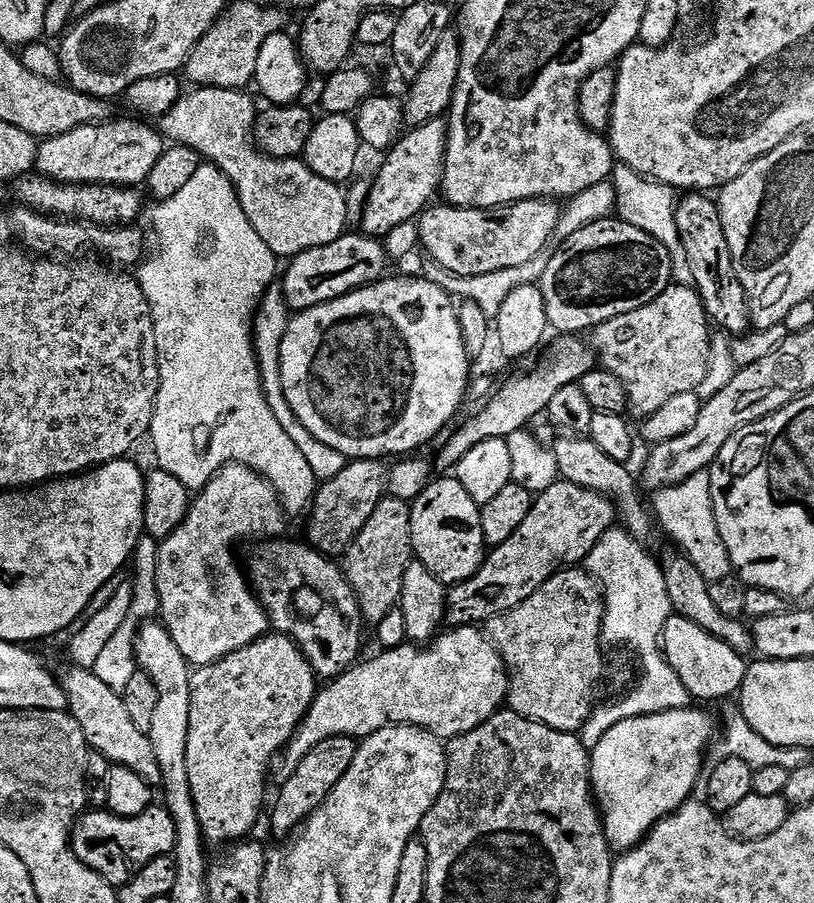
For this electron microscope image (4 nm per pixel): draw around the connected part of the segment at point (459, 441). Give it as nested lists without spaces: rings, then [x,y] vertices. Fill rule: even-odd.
[[[564,334],[559,339],[560,341],[545,354],[544,361],[529,376],[510,377],[501,388],[497,387],[492,395],[484,401],[484,406],[479,412],[471,413],[467,417],[469,420],[445,442],[444,449],[440,452],[440,457],[435,457],[434,464],[437,469],[455,469],[456,464],[462,462],[462,458],[466,458],[466,454],[470,454],[470,450],[474,450],[474,446],[479,446],[479,444],[487,440],[506,440],[507,436],[513,434],[515,431],[527,429],[535,416],[543,417],[547,413],[550,406],[550,398],[554,398],[554,394],[558,394],[558,390],[562,390],[562,386],[579,384],[580,379],[585,374],[597,367],[598,357],[587,339],[581,338],[576,334]]]

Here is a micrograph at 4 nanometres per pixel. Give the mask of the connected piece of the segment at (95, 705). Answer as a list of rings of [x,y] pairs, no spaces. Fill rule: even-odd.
[[[69,666],[62,674],[62,685],[68,698],[67,711],[82,726],[82,734],[88,740],[88,747],[93,752],[101,752],[112,764],[134,770],[145,782],[156,786],[161,783],[158,758],[154,758],[154,746],[148,740],[148,733],[138,730],[130,722],[123,695],[115,693],[106,686],[94,672],[84,668]]]

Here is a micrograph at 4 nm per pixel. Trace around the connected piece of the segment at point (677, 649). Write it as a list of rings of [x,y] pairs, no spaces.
[[[675,614],[671,616],[664,627],[662,651],[664,659],[674,670],[674,674],[678,674],[682,686],[686,686],[689,697],[696,702],[704,702],[700,700],[724,700],[727,696],[735,697],[746,678],[746,670],[749,666],[749,661],[734,650],[730,650],[730,646],[726,646],[726,642],[714,638],[714,634],[702,630],[702,626],[694,626],[694,622]]]

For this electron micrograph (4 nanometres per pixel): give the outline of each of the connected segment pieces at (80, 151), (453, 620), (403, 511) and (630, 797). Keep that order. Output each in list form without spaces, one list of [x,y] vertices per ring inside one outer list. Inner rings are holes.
[[[109,119],[103,124],[87,124],[78,126],[68,133],[58,134],[45,139],[37,147],[35,171],[41,176],[48,176],[51,180],[58,180],[62,184],[115,184],[117,186],[140,186],[145,183],[154,170],[154,162],[164,153],[166,140],[151,123],[141,122],[139,119],[115,120]]]
[[[558,479],[533,499],[530,514],[526,514],[522,526],[518,526],[518,530],[514,530],[514,534],[510,534],[506,542],[495,545],[485,555],[484,564],[473,576],[447,589],[444,601],[445,621],[452,628],[470,628],[483,625],[495,616],[514,610],[514,606],[526,602],[526,598],[530,598],[530,594],[534,594],[534,590],[538,590],[538,586],[545,584],[554,573],[565,566],[576,566],[587,561],[590,550],[594,550],[602,534],[610,531],[617,520],[616,505],[609,497],[600,492],[586,490],[582,486],[574,486],[569,480]]]
[[[391,498],[380,500],[374,514],[370,514],[370,522],[362,526],[343,557],[344,576],[354,590],[365,625],[375,626],[382,622],[382,618],[386,618],[386,614],[399,605],[402,578],[406,574],[406,566],[414,560],[411,517],[412,506],[409,501]]]
[[[689,706],[626,718],[626,722],[606,730],[590,749],[592,794],[608,846],[617,853],[635,848],[658,821],[693,799],[692,791],[699,780],[701,783],[705,771],[704,756],[706,760],[710,745],[717,739],[711,714],[700,708],[703,707]]]

